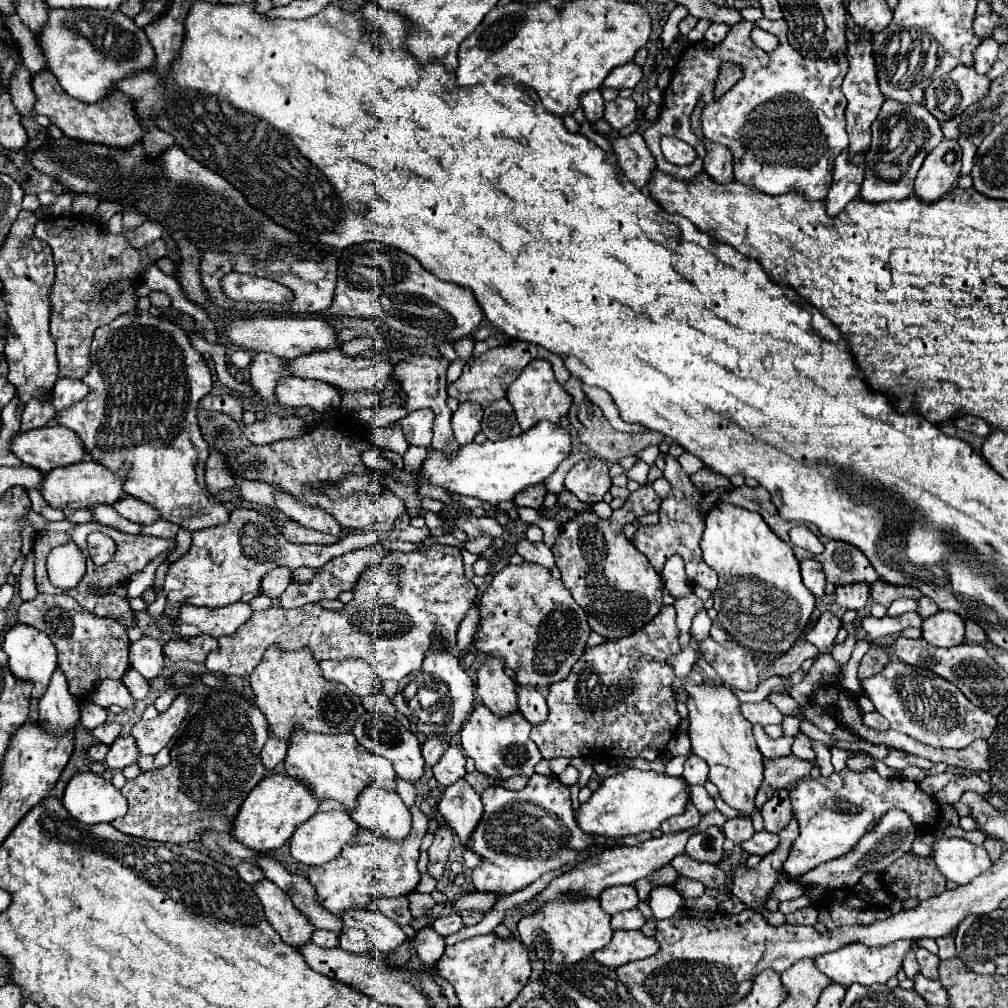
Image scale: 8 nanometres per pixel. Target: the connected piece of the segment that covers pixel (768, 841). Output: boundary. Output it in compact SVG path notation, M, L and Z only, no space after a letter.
M759 831L759 833L753 835L753 839L749 839L747 843L741 843L743 851L755 853L755 855L761 855L761 857L771 853L777 845L779 845L779 837L775 833L769 833L769 831Z

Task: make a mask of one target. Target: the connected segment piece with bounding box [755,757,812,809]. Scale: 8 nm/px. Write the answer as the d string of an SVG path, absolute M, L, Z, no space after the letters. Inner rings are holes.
M775 757L765 759L765 779L759 787L759 795L755 795L755 807L761 809L761 805L771 799L773 791L783 789L791 783L797 783L805 779L812 769L812 764L801 761L797 757Z

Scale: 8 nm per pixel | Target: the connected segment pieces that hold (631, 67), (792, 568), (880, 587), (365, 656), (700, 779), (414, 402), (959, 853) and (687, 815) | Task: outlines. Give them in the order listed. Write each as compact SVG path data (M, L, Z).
M631 61L631 63L615 67L615 71L611 71L611 75L605 79L603 87L611 87L611 89L629 87L629 89L633 89L641 77L643 77L643 67Z
M723 503L707 515L701 551L707 565L719 575L713 607L731 639L751 651L773 655L787 653L805 631L815 609L815 597L801 581L799 561L791 545L771 533L759 513Z
M879 579L871 585L871 597L873 597L875 603L881 603L881 605L889 607L895 599L901 599L901 597L919 599L919 597L923 597L923 593L915 587L895 587L895 585L883 583L883 579Z
M433 545L425 551L413 551L413 553L401 553L401 551L391 551L387 557L381 561L381 567L375 571L369 571L363 575L363 579L355 587L355 599L349 601L341 611L327 611L319 607L319 603L307 603L307 607L297 607L297 609L285 609L285 607L269 607L263 611L253 611L251 619L239 627L235 635L223 635L219 637L219 649L213 651L205 667L213 673L235 673L235 675L249 675L263 659L263 653L269 645L279 645L283 649L295 651L305 645L311 647L313 655L317 661L323 659L345 659L351 655L367 661L379 679L393 679L401 681L405 675L409 675L413 669L419 669L423 663L423 657L429 649L431 643L431 633L443 635L447 641L449 651L459 657L457 649L457 639L455 633L459 629L461 619L473 605L477 597L477 587L473 581L469 581L463 573L463 555L457 547L449 545Z
M691 755L691 757L685 761L683 779L685 779L689 785L705 785L707 773L709 773L707 763L701 761L697 755Z
M411 357L411 359L407 359L407 361L401 361L395 369L393 369L393 379L395 379L395 383L397 385L401 385L401 391L407 395L407 401L405 406L397 406L403 407L403 417L408 415L411 411L415 411L418 408L429 407L433 413L435 413L435 425L433 425L433 439L431 439L431 449L435 449L435 451L455 451L455 447L459 447L459 443L455 443L455 439L451 439L451 411L449 411L449 407L447 407L447 403L445 403L445 399L447 399L447 391L445 391L445 375L447 375L447 367L449 367L449 361L445 361L445 359L433 359L433 357Z
M941 837L933 843L929 857L945 879L959 885L971 883L975 877L991 867L989 855L983 847L977 847L959 837Z
M689 801L687 803L687 811L683 811L683 815L677 815L677 817L667 819L661 825L661 831L663 833L669 833L669 831L685 831L685 829L691 829L691 827L697 827L699 821L701 821L699 809Z

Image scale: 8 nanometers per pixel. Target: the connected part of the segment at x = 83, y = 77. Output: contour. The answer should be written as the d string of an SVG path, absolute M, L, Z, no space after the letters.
M49 9L49 19L35 35L49 71L67 95L83 103L97 103L115 89L115 81L155 63L155 51L133 19L107 9Z

